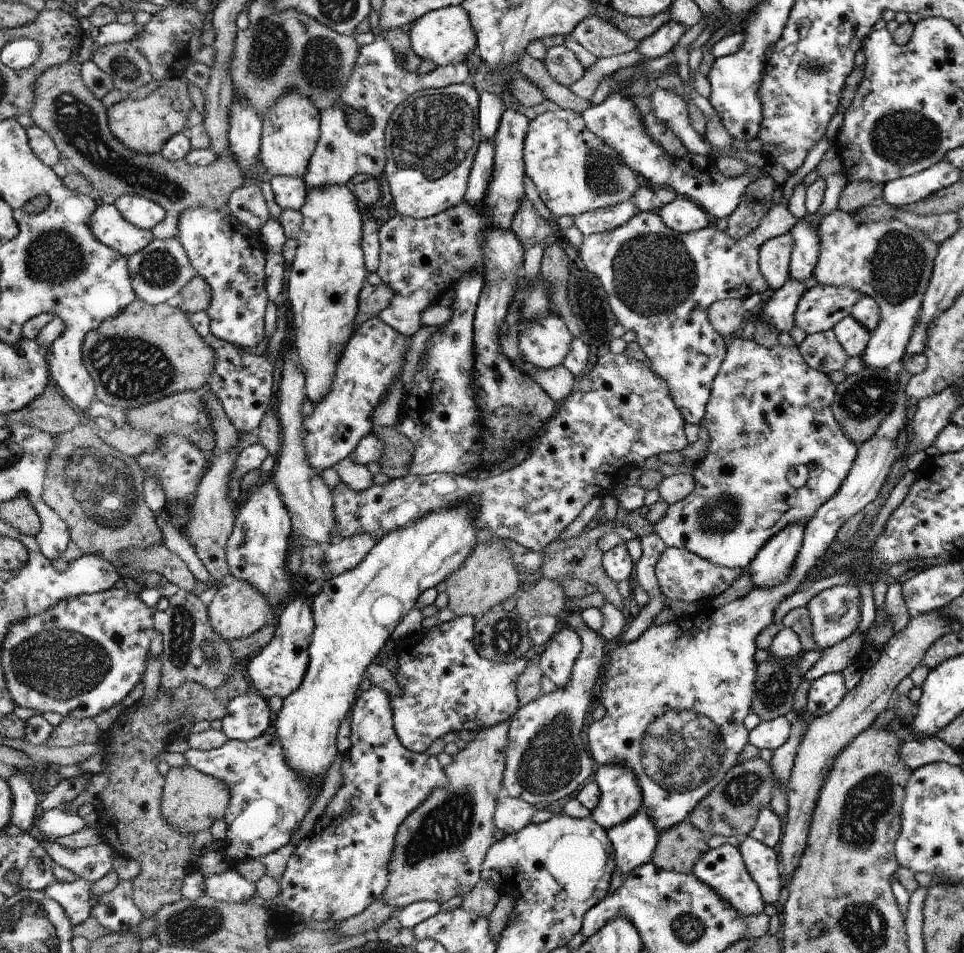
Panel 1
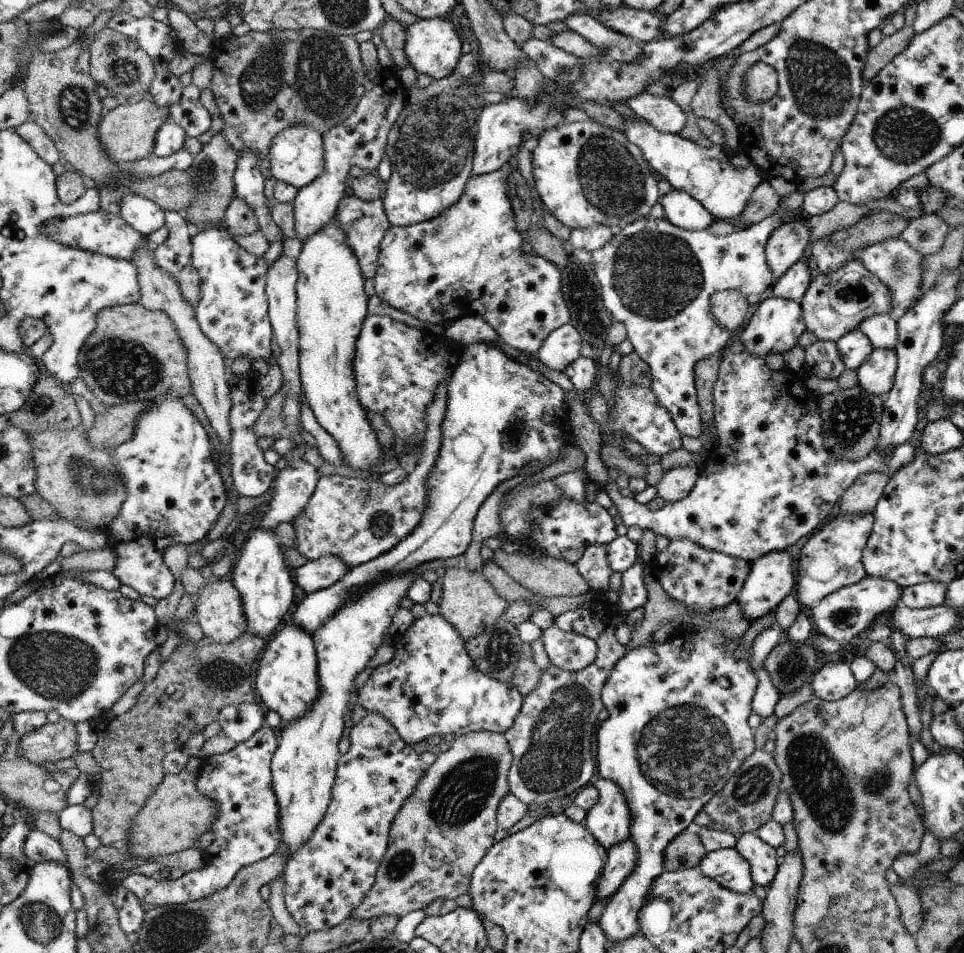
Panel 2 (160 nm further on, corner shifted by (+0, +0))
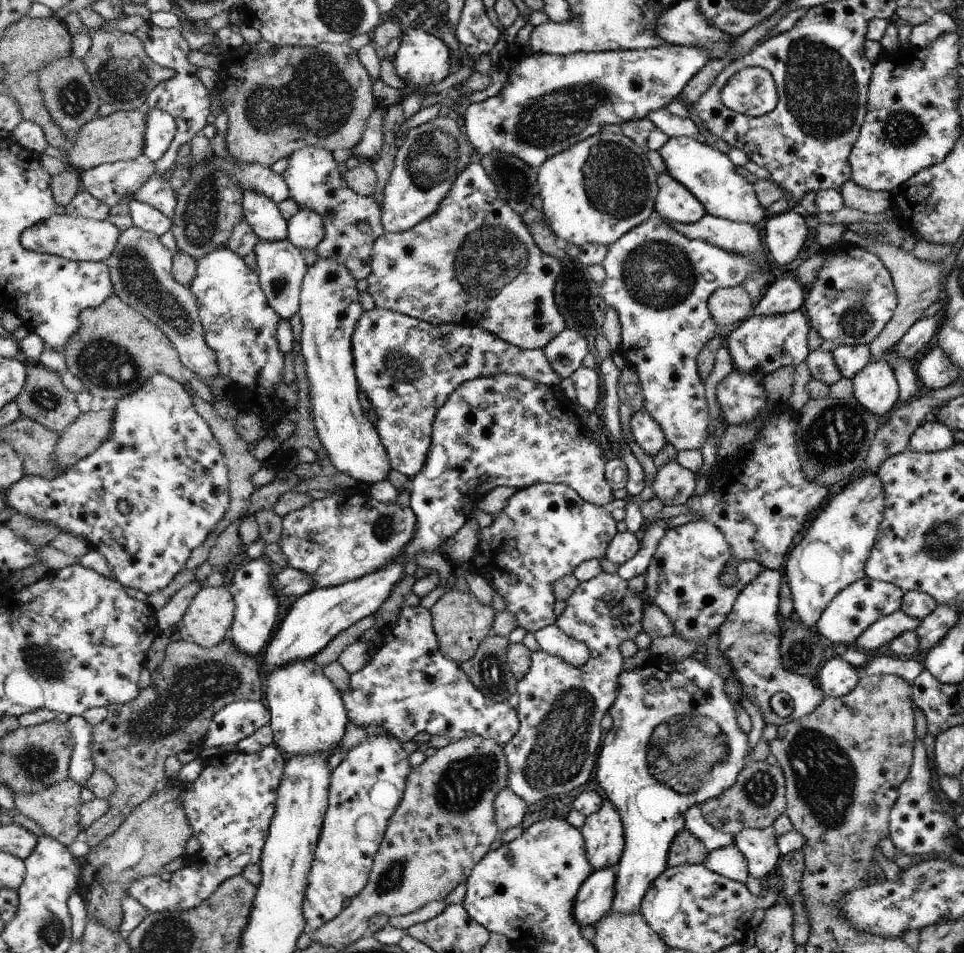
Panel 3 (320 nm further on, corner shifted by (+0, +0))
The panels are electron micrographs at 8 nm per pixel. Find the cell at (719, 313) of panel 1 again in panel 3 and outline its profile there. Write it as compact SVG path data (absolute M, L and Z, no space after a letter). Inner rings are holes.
M740 285L716 291L710 301L712 317L721 326L738 325L754 315L748 292Z

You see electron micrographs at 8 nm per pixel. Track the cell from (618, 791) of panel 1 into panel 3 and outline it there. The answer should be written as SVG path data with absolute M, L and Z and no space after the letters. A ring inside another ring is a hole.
M602 798L598 812L586 816L582 832L593 872L619 865L626 850L626 830L618 810L608 798Z

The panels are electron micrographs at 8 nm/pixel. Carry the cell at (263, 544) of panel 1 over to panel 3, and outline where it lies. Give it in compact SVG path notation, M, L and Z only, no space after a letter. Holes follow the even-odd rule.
M263 555L250 560L248 564L236 570L228 587L236 602L236 618L231 626L228 639L236 644L236 648L242 654L248 654L248 656L260 654L271 643L272 628L276 626L276 620L278 620L278 596L272 590L270 566L264 564L262 560L266 560Z

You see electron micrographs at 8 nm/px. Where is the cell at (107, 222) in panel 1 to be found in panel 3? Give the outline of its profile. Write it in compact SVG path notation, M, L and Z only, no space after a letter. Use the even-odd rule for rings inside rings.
M56 215L48 220L42 220L23 232L24 248L42 254L52 254L72 261L106 261L115 251L116 242L122 234L109 219L98 220L84 216Z

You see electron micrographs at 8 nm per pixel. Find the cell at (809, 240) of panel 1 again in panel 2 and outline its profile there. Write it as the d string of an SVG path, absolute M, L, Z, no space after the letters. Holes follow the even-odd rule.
M799 261L776 280L768 294L772 297L800 302L810 288L813 276L806 263Z

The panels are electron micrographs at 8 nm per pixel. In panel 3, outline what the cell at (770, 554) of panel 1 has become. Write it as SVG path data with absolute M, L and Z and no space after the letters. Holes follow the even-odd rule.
M763 567L760 576L752 580L748 587L736 600L731 614L719 627L718 650L722 656L728 659L732 672L740 680L742 685L742 698L754 700L756 706L762 710L762 718L767 724L775 724L777 727L787 724L789 720L799 720L815 712L823 704L824 692L815 678L800 676L800 674L788 672L784 668L784 660L780 656L780 624L778 624L780 606L780 586L785 581L782 570L771 570ZM777 692L785 692L792 698L793 711L788 718L778 716L770 706L770 700Z

